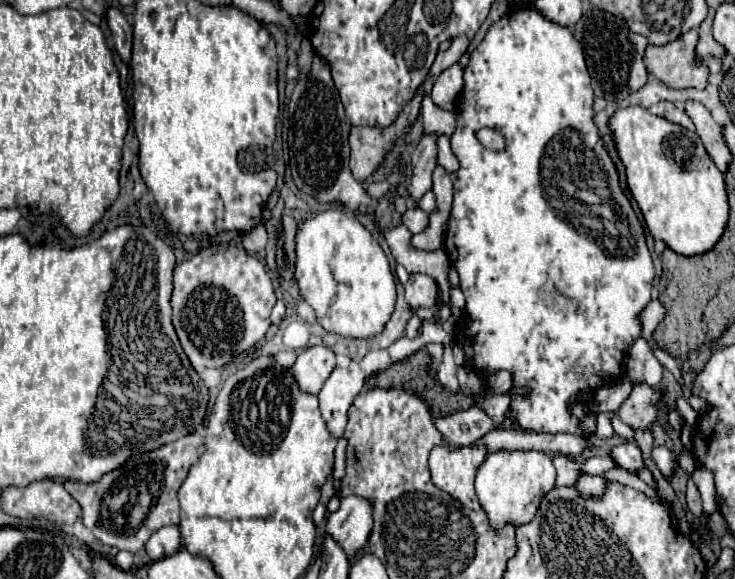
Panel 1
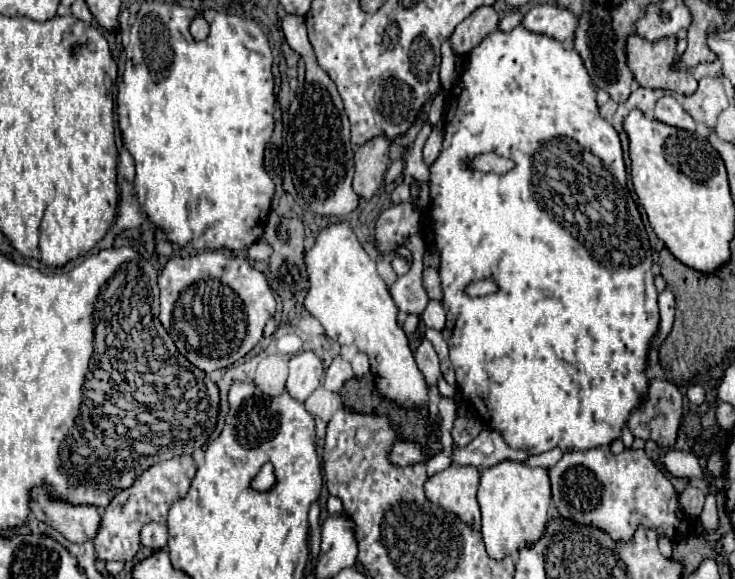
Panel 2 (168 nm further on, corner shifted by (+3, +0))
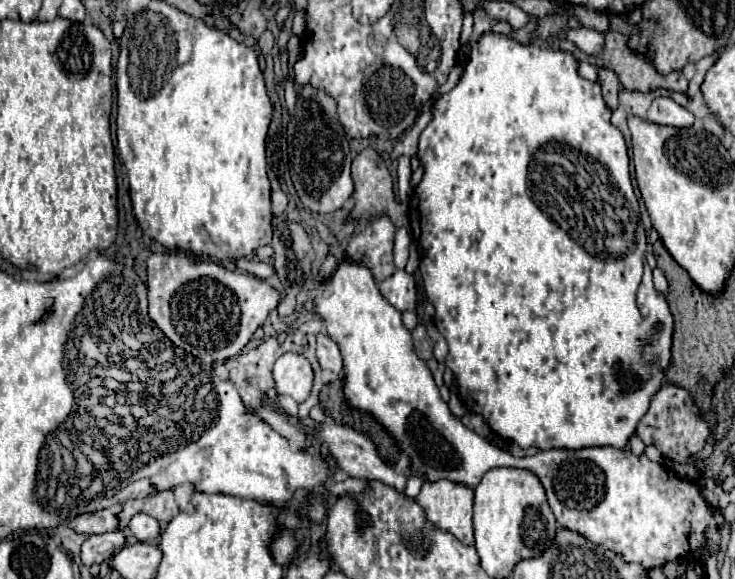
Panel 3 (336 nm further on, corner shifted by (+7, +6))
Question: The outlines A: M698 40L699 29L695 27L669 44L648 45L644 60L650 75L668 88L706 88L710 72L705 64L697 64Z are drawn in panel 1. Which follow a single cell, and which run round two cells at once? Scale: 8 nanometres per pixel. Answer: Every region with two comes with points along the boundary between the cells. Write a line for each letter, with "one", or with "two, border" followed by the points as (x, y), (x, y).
A: one

